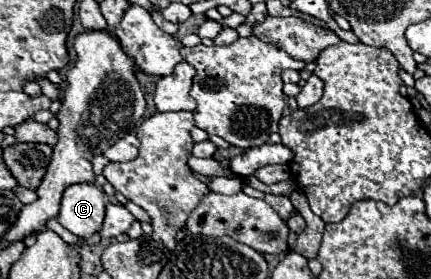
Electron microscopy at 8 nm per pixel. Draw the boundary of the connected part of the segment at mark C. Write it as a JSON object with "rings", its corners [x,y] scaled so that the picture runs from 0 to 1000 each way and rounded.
{"rings":[[[176,659],[158,667],[144,703],[135,796],[186,853],[204,853],[227,832],[241,796],[246,717],[237,674],[223,659]]]}

